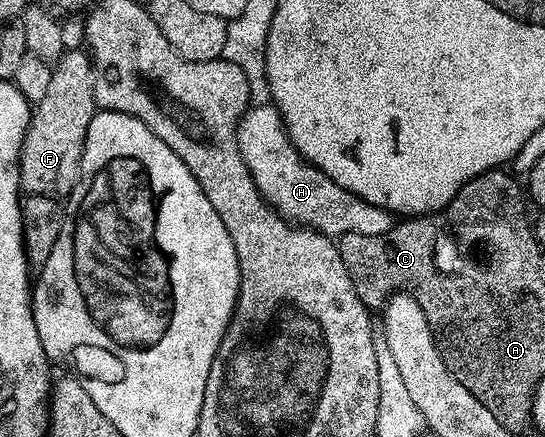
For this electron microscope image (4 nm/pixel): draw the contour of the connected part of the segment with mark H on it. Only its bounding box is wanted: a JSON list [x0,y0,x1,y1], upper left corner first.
[236,105,394,236]

